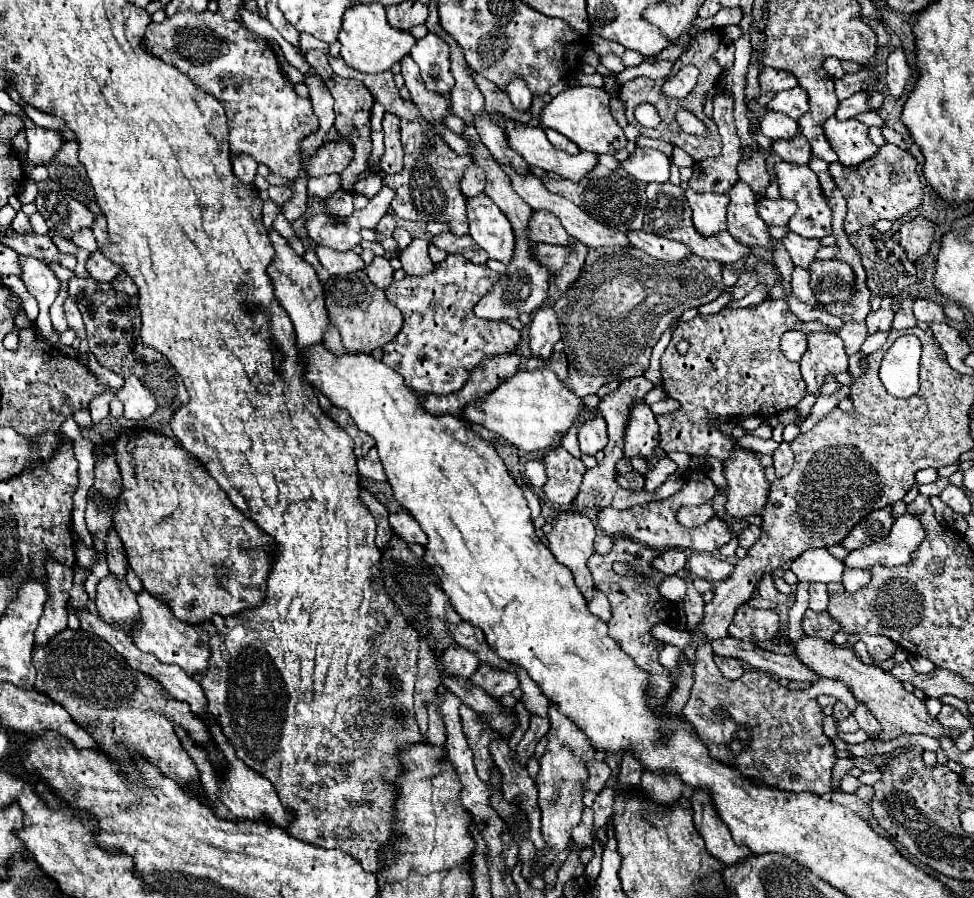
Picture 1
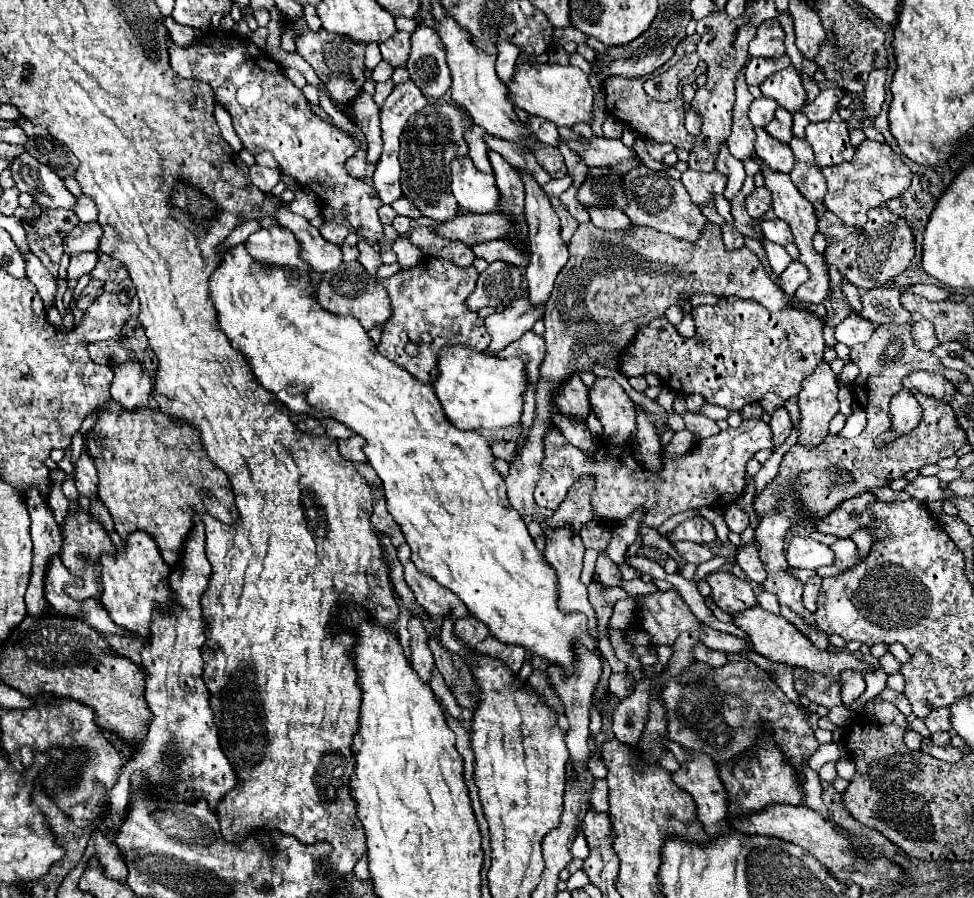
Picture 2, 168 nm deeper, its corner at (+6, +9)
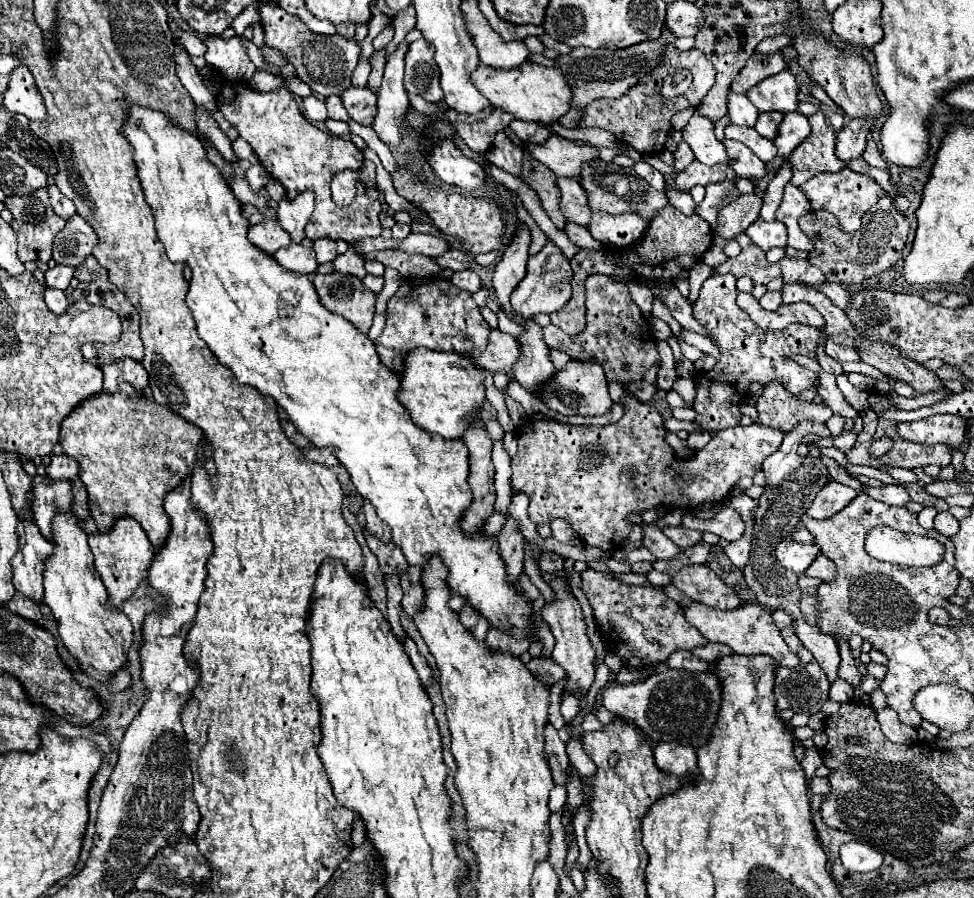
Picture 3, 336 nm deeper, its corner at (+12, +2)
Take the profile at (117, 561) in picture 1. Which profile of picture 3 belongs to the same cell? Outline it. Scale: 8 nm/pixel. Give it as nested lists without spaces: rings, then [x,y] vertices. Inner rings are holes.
[[[76,477],[72,481],[72,491],[74,491],[74,509],[76,509],[76,517],[80,521],[90,519],[90,507],[88,507],[88,493],[84,483],[80,481],[80,477]]]

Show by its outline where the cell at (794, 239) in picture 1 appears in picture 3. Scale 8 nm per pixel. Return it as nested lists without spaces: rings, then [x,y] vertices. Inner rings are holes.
[[[756,219],[756,223],[752,223],[746,229],[746,235],[764,251],[770,251],[774,247],[786,247],[786,231],[784,231],[784,223],[780,221],[764,221],[764,219]]]

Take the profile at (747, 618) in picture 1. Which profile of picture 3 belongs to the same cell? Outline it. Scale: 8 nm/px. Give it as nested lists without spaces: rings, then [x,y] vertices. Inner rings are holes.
[[[686,565],[672,577],[672,583],[694,601],[714,609],[732,611],[744,603],[740,595],[706,565]]]

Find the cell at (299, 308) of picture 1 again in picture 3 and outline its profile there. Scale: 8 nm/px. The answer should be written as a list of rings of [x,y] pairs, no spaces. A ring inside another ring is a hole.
[[[264,219],[262,223],[250,227],[248,241],[258,249],[264,249],[268,255],[274,255],[280,247],[288,247],[292,243],[290,235],[282,229],[282,225],[272,219]]]

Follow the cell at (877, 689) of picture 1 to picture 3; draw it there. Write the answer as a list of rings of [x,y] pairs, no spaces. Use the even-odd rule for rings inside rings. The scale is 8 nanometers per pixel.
[[[692,603],[690,607],[684,609],[684,615],[686,615],[686,621],[692,623],[708,641],[724,643],[732,647],[738,655],[762,655],[764,653],[776,659],[778,665],[784,665],[784,667],[798,665],[798,657],[784,643],[780,629],[770,619],[770,613],[764,611],[760,605],[744,603],[744,607],[738,607],[734,611],[720,611],[720,609],[700,605],[700,603]]]

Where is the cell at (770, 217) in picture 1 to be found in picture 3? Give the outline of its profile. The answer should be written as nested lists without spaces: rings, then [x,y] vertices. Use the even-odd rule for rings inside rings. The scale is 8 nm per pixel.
[[[740,195],[736,201],[720,209],[716,231],[726,239],[734,239],[738,233],[746,231],[746,227],[758,219],[760,207],[762,207],[760,195]]]

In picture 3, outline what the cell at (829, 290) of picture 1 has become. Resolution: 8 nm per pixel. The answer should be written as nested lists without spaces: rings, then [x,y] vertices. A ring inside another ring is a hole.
[[[766,291],[764,297],[760,299],[760,305],[762,305],[764,309],[770,309],[770,311],[778,309],[780,303],[782,303],[782,291]]]

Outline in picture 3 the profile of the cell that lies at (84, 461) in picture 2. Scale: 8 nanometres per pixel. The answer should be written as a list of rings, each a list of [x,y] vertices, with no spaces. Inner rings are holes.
[[[54,455],[52,461],[50,461],[50,465],[46,467],[46,473],[52,479],[56,479],[56,481],[60,481],[60,479],[72,481],[74,477],[78,477],[80,467],[78,467],[78,463],[74,459],[70,459],[66,455]]]

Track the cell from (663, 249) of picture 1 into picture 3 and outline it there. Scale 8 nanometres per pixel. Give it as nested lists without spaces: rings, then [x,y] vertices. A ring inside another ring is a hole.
[[[558,177],[558,187],[562,193],[560,211],[564,213],[564,217],[572,223],[588,227],[588,223],[592,221],[592,209],[588,205],[588,195],[582,185],[576,179]]]

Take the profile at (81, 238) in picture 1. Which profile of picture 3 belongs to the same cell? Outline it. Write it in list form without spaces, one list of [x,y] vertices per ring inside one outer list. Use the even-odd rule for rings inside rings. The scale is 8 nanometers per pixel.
[[[40,189],[32,195],[12,195],[4,201],[4,205],[12,211],[14,221],[10,223],[12,229],[18,235],[18,257],[26,263],[26,261],[40,261],[40,263],[48,263],[52,259],[52,247],[54,247],[54,237],[58,231],[64,229],[66,221],[62,217],[58,217],[52,207],[50,207],[50,199],[48,199],[48,191]]]

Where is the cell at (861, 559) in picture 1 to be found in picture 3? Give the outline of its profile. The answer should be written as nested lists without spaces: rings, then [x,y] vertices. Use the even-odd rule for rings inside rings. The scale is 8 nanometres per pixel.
[[[818,555],[816,561],[806,569],[808,577],[818,577],[822,581],[832,581],[836,577],[836,563],[830,563],[826,555]]]

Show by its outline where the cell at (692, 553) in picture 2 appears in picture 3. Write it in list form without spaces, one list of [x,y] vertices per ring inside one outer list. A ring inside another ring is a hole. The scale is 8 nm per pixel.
[[[646,525],[644,529],[644,547],[648,547],[656,559],[676,559],[680,557],[682,549],[676,547],[676,543],[672,543],[660,529]]]

